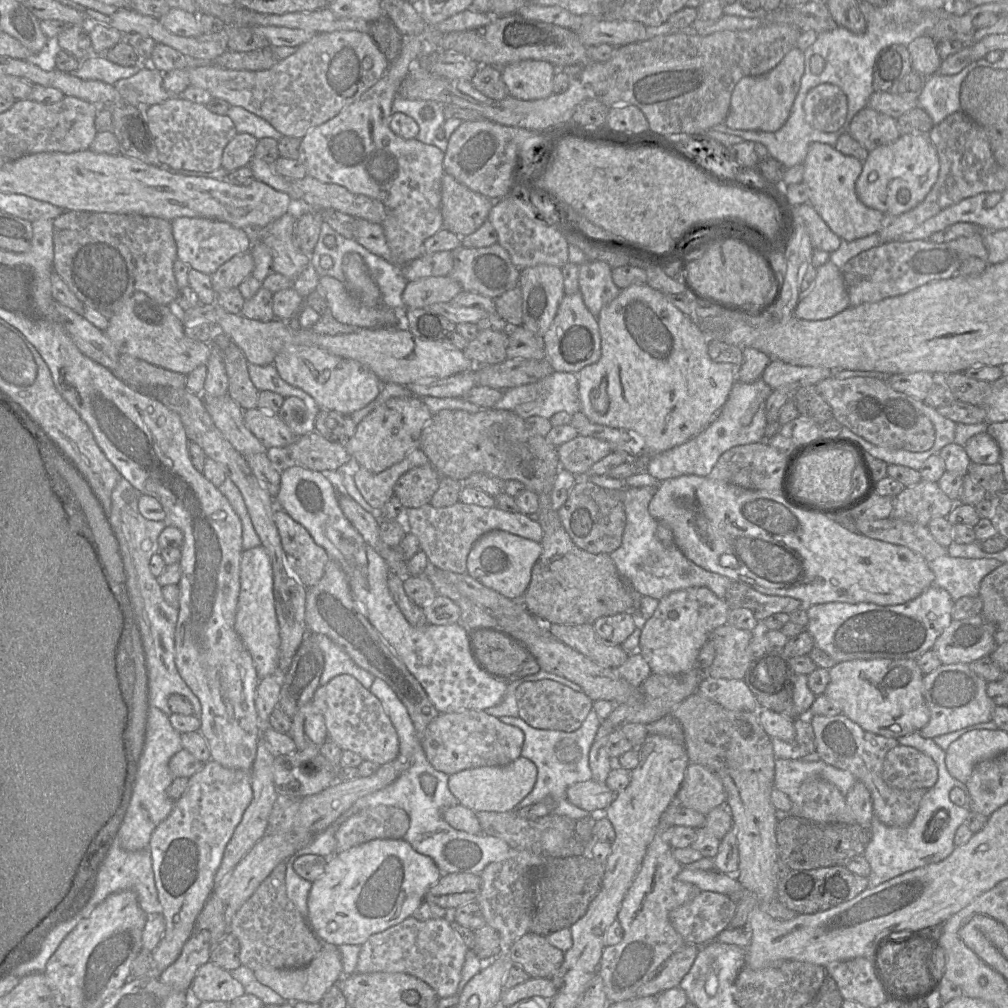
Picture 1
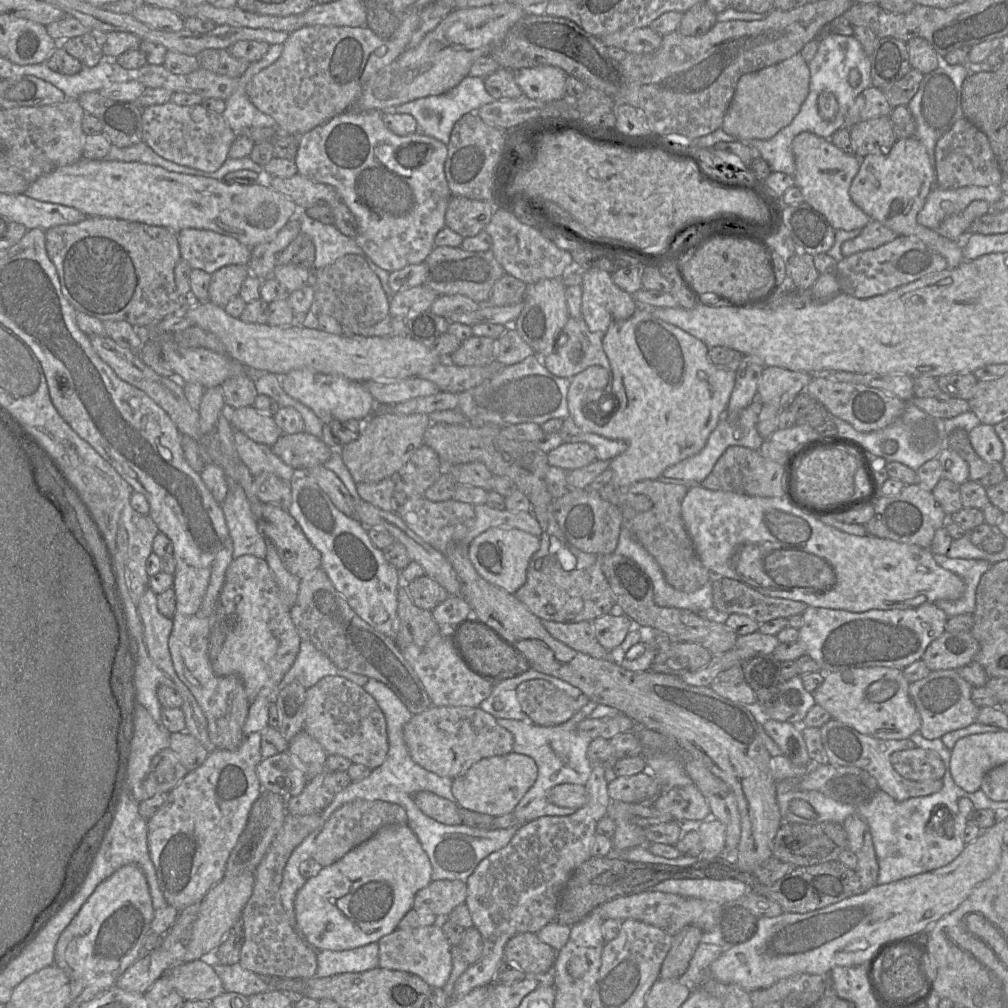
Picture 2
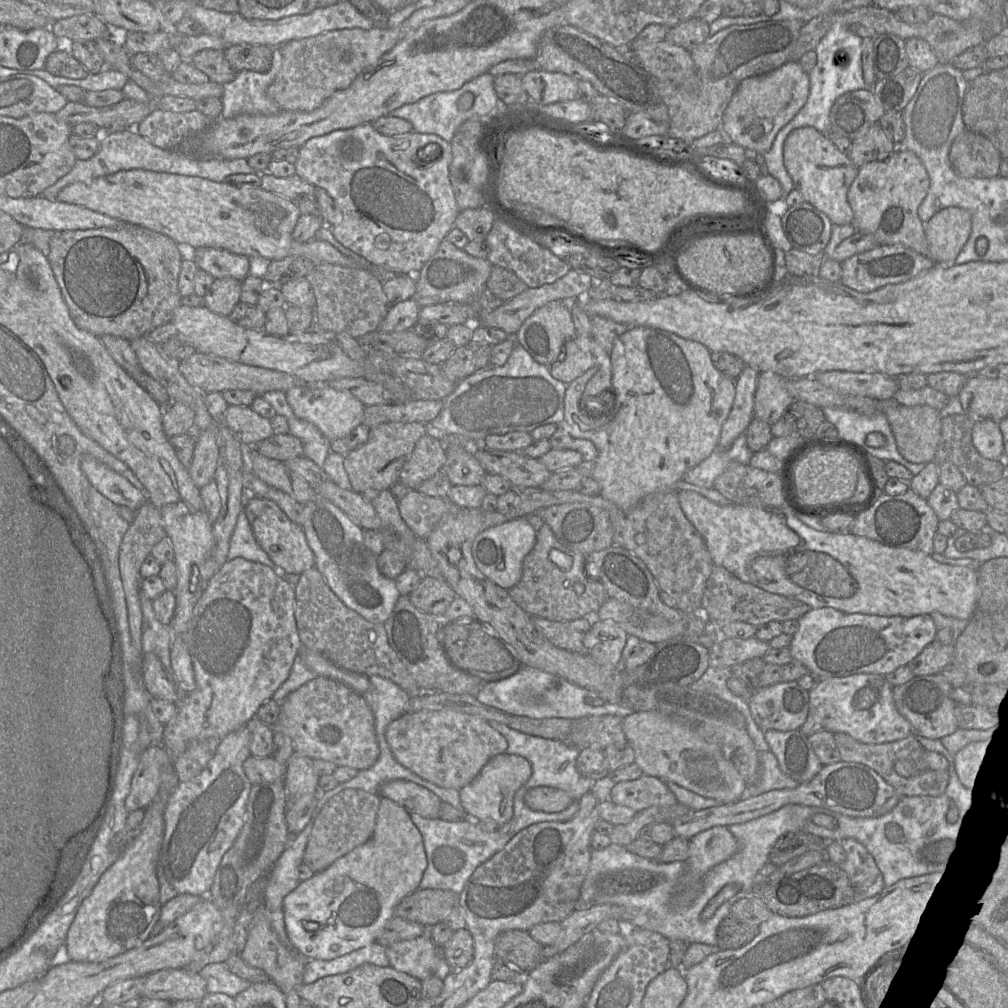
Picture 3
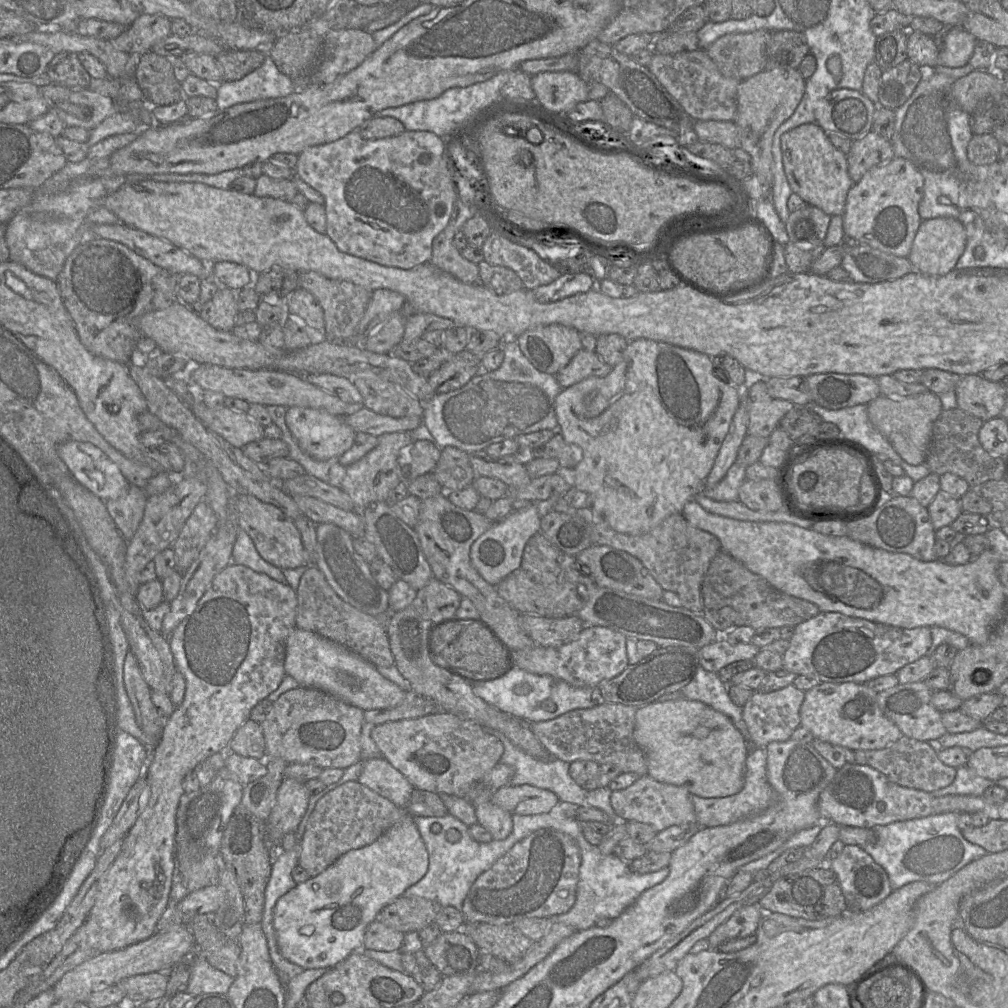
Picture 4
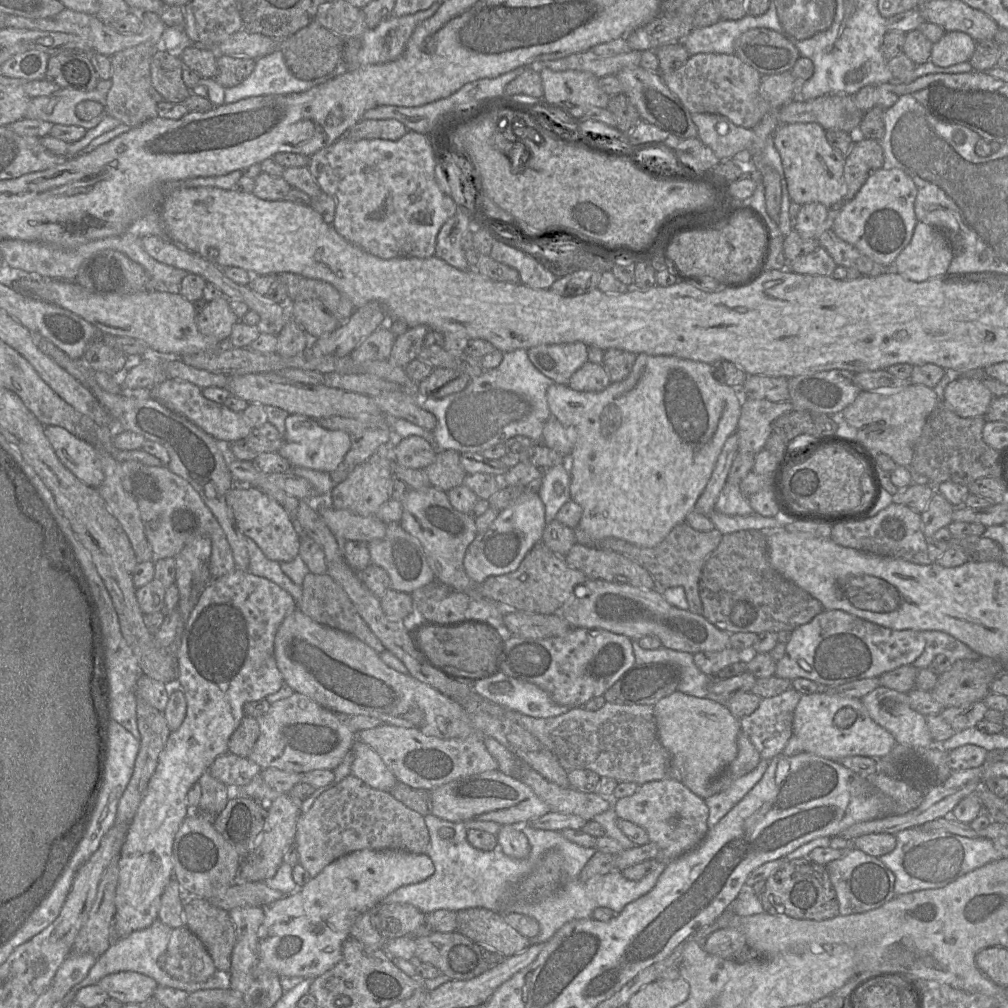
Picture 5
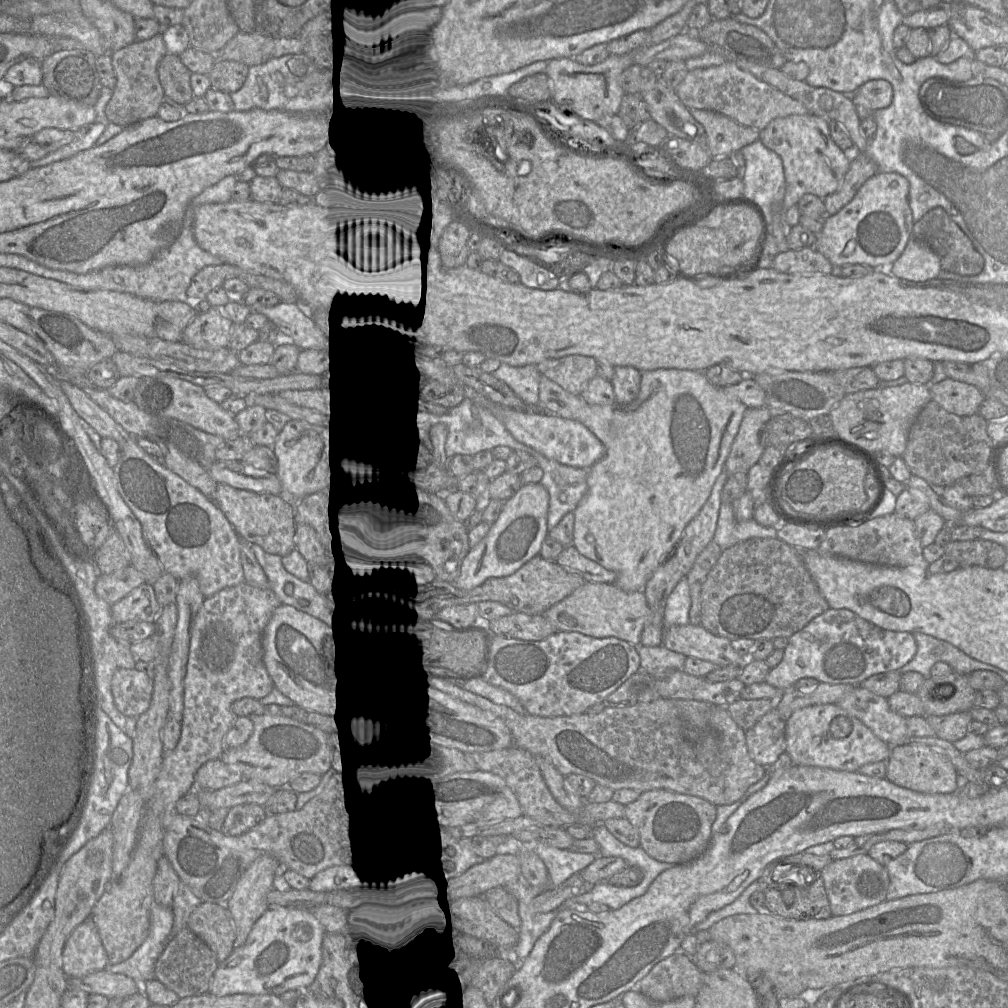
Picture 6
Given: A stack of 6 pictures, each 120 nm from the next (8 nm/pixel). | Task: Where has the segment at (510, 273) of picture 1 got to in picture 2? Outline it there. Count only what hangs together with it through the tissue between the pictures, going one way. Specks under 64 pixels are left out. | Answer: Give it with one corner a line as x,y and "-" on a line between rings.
435,246
426,258
428,267
425,285
439,296
461,294
477,303
486,303
495,282
505,271
495,259
492,250
466,251
461,247

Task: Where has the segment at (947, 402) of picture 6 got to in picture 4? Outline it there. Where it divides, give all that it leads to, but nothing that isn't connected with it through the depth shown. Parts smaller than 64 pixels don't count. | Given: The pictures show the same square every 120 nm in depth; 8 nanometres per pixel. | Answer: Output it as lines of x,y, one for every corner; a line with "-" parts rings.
981,374
962,376
955,387
955,392
958,408
983,421
1000,416
1007,398
1003,384
987,380

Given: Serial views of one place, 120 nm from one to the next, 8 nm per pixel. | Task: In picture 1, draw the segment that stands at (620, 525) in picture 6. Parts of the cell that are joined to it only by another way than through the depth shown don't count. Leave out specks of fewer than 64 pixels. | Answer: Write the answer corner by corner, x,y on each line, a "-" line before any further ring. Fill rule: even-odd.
647,284
631,285
622,289
619,295
605,306
597,317
599,332
601,336
601,357
591,365
585,366
578,373
578,389
579,398
581,402
581,412
595,424
604,425
611,428
631,430
638,433
645,442
645,453
641,456
653,457
673,447
681,445
690,439
699,435
704,431
717,417
720,409
727,402
731,389
736,382
736,368
730,363
714,362
708,354
709,335
703,332
698,324
689,316
685,315
678,308
676,308
666,297
665,294
651,288
-
604,378
607,378
606,392
608,395
609,406
605,413
596,411
591,401
591,393
601,394
599,391
600,384

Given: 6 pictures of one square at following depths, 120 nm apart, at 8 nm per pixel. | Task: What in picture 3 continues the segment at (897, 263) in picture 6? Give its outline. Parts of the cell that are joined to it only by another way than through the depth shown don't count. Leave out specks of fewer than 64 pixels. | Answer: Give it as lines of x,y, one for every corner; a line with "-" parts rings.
959,207
937,212
925,224
928,257
937,266
950,266
965,246
972,228
971,214

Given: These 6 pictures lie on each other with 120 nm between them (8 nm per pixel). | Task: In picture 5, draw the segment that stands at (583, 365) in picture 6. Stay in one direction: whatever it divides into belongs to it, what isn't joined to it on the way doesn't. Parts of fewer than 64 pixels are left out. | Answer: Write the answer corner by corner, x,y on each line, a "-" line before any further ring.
583,342
544,344
527,350
533,365
555,383
568,385
573,373
588,361
587,345

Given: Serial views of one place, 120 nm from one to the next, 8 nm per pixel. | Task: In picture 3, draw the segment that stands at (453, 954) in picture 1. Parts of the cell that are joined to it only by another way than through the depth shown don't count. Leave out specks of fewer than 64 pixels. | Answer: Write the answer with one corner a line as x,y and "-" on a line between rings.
428,935
401,940
386,947
389,966
420,981
435,974
440,950

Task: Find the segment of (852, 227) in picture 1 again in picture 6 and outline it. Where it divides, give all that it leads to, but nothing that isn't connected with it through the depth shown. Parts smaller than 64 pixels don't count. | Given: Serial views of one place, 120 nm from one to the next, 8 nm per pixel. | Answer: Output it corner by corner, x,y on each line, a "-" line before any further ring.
810,113
772,120
760,131
759,140
782,159
786,182
782,211
797,205
805,194
814,194
824,199
836,192
850,167
851,154
833,141
829,121

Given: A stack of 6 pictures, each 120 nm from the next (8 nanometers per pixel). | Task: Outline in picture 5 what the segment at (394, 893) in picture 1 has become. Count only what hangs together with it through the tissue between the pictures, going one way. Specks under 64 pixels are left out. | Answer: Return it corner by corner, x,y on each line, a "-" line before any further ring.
363,849
334,860
304,886
265,908
259,939
261,964
280,977
314,979
322,975
341,960
342,944
350,937
350,929
357,916
380,904
399,887
424,881
434,870
434,864
426,853
414,854
402,850

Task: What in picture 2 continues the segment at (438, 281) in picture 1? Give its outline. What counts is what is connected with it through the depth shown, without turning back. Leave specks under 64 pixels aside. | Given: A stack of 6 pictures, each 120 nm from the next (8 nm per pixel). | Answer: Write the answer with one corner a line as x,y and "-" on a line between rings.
425,284
401,290
390,299
390,316
405,320
430,309
439,295

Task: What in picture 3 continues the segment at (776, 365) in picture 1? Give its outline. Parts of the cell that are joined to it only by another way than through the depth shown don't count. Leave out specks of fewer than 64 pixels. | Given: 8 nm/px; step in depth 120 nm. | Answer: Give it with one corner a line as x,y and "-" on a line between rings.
774,372
760,373
754,398
754,417
773,425
794,401
786,378

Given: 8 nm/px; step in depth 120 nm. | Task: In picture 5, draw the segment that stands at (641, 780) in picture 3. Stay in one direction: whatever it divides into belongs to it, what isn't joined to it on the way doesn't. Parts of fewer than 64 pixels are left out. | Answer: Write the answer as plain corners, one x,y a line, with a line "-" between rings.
672,777
639,785
633,795
613,801
613,808
619,819
631,821
646,830
650,842
658,846
664,861
676,859
693,850
709,831
709,808
704,799

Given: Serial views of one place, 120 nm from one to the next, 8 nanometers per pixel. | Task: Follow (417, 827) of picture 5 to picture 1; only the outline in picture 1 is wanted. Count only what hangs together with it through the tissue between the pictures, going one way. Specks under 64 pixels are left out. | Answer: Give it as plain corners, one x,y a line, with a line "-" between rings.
387,805
366,808
339,825
335,853
374,839
403,839
409,826
409,816
401,808

